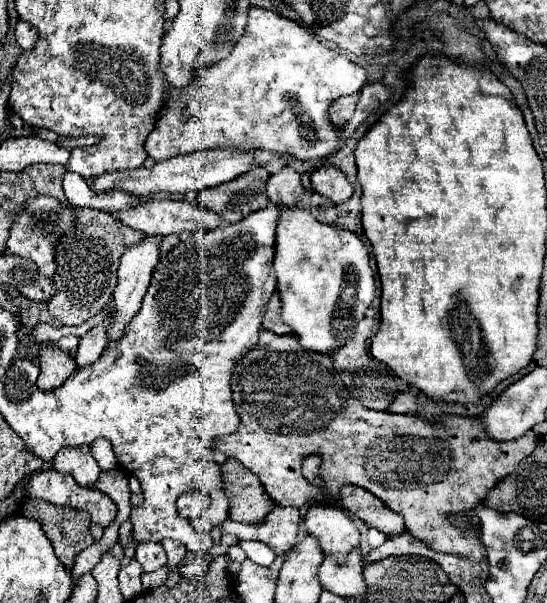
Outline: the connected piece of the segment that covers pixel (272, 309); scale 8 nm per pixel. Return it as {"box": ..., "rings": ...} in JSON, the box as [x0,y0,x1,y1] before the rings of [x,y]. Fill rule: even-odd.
{"box":[263,292,293,336],"rings":[[[277,292],[269,298],[269,304],[265,308],[267,308],[265,318],[263,318],[263,328],[265,330],[271,330],[271,332],[275,332],[279,336],[293,334],[293,330],[287,324],[283,324],[283,320],[281,320],[281,302],[279,302]]]}

